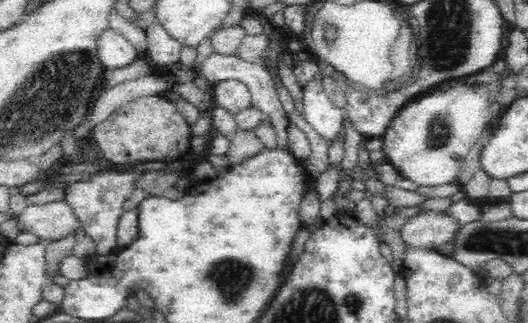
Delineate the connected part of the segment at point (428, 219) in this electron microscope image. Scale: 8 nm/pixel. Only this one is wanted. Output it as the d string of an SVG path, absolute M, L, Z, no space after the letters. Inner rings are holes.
M427 209L407 220L400 230L402 239L410 245L429 245L437 248L455 239L463 223L450 211Z

